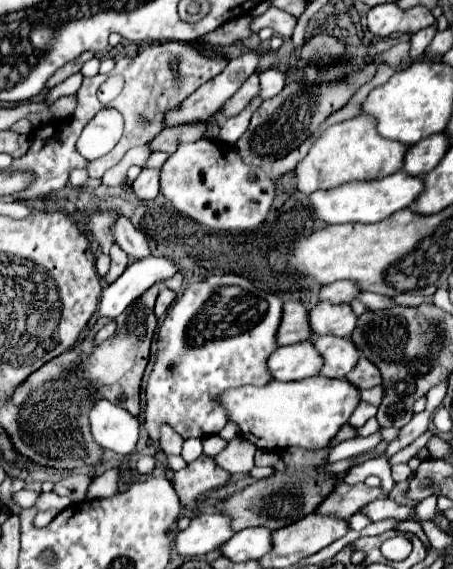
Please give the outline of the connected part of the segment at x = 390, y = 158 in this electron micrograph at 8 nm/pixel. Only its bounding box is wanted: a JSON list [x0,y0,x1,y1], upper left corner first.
[293,117,403,195]

